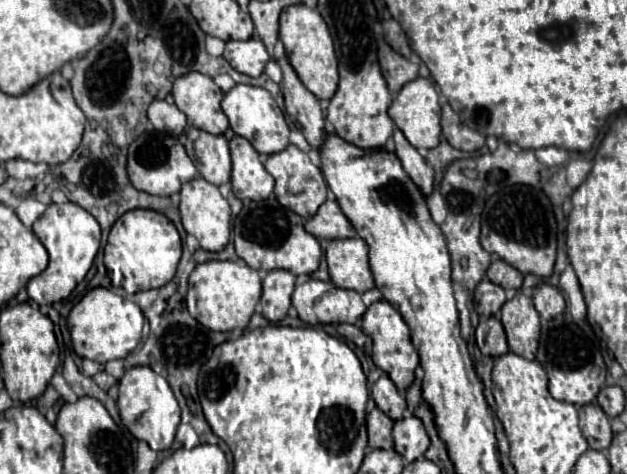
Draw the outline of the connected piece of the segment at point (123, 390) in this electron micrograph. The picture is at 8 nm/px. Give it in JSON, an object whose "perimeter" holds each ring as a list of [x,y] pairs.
{"perimeter":[[[134,366],[126,370],[122,380],[118,382],[118,410],[122,424],[130,430],[136,440],[148,442],[152,450],[166,450],[174,442],[176,426],[180,424],[180,406],[168,386],[168,382],[148,366]]]}

